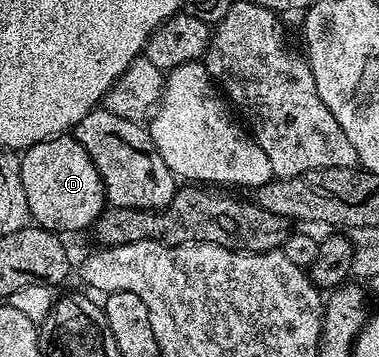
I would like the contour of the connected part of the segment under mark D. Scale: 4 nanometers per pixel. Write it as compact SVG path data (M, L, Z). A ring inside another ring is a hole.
M72 135L52 137L43 143L35 143L21 153L23 191L27 191L29 216L43 229L66 235L77 233L97 221L107 208L105 188L91 163L91 155L83 151Z

